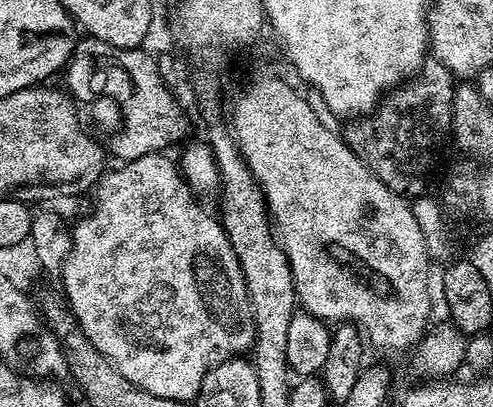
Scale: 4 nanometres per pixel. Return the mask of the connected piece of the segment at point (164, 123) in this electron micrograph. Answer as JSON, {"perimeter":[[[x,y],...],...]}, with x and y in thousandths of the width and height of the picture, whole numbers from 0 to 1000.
{"perimeter":[[[172,93],[158,106],[130,170],[130,187],[140,204],[138,224],[158,248],[187,251],[201,236],[217,233],[245,265],[245,310],[219,337],[221,354],[217,344],[219,371],[227,381],[231,373],[239,396],[272,393],[302,373],[327,373],[333,354],[377,342],[373,334],[383,324],[385,297],[359,256],[351,224],[318,179],[312,140],[300,138],[294,123],[235,118],[207,98]]]}

